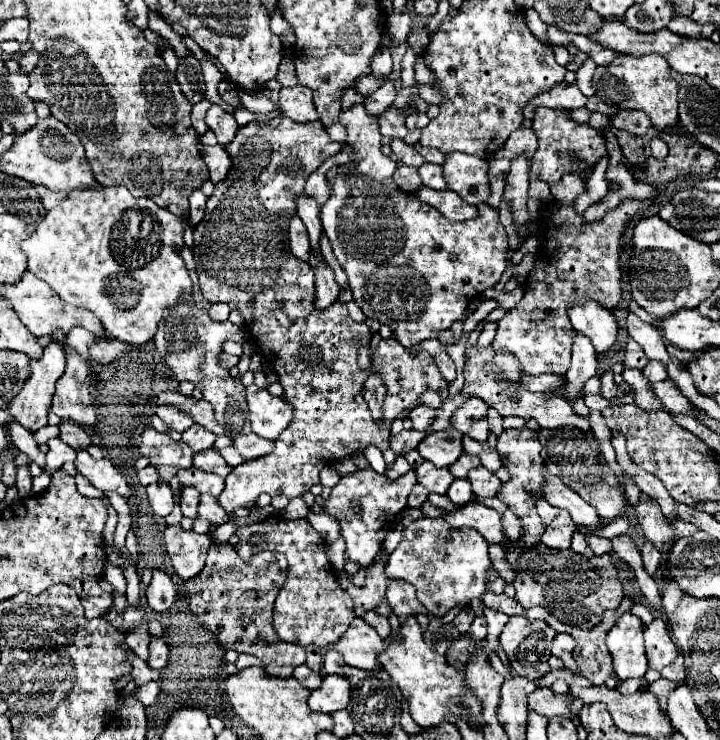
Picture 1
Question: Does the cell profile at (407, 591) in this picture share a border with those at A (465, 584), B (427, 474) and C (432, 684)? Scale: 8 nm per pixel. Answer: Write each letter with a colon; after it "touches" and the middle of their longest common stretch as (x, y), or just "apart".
A: touches (414, 590)
B: apart
C: touches (407, 616)

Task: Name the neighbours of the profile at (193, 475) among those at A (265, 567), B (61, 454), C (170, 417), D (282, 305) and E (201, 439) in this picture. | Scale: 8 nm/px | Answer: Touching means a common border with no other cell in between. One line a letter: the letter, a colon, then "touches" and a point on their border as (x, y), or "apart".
A: apart
B: apart
C: apart
D: touches (223, 488)
E: apart

